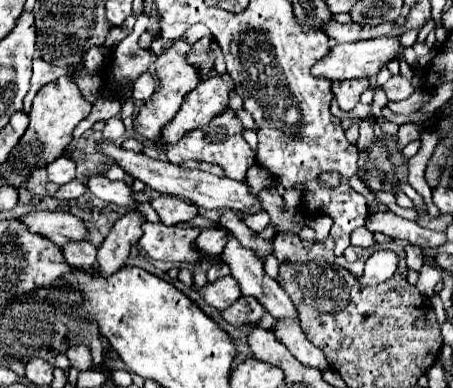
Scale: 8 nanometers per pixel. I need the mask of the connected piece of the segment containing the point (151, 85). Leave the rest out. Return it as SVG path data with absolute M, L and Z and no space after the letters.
M149 72L141 74L141 78L137 78L137 82L133 84L133 98L145 102L153 92L155 92L155 78Z

